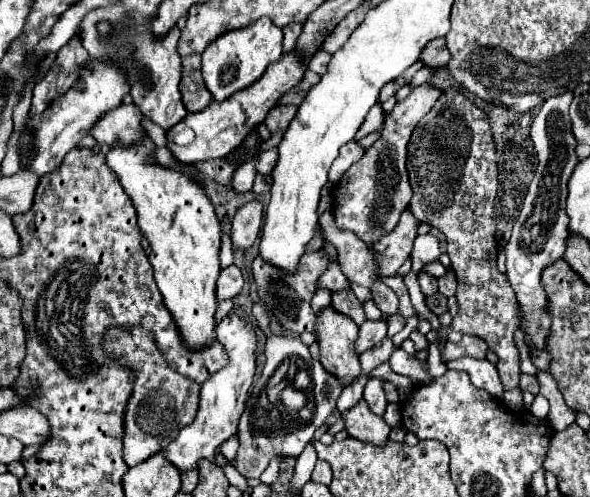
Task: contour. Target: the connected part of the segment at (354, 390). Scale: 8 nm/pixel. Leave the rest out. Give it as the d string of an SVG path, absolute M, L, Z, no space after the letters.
M362 375L362 377L358 377L352 385L348 385L348 387L342 391L340 399L336 401L336 403L338 403L338 405L336 405L336 409L338 409L340 413L344 413L344 411L352 409L352 407L362 399L362 389L364 389L366 381L368 381L368 377L366 377L366 375Z

